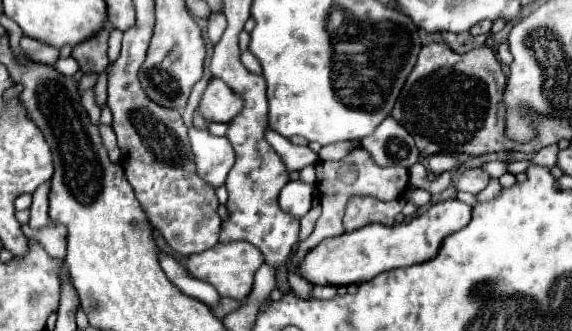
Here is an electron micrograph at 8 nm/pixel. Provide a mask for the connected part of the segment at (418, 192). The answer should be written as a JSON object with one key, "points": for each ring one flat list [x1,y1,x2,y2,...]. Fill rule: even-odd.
{"points":[[418,188,409,193,408,200,417,207,421,207,430,202,431,195,428,191]]}

